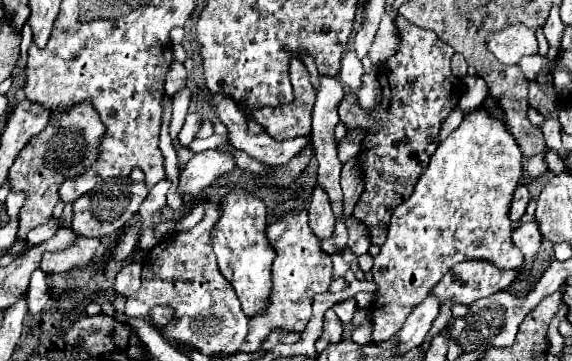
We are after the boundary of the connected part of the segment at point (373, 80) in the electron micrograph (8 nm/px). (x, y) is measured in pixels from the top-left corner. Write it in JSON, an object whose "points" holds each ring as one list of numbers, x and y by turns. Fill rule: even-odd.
{"points":[[373,71,363,73,361,89,357,91,359,105,363,105,363,109,373,109,379,103,379,97,381,97,381,87,379,87,377,75]]}

